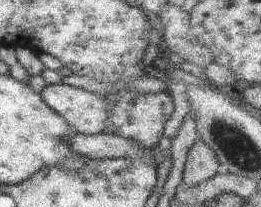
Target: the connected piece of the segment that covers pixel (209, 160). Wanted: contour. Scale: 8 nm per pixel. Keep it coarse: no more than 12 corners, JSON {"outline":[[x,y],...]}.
{"outline":[[202,139],[192,144],[182,182],[198,184],[220,167]]}

